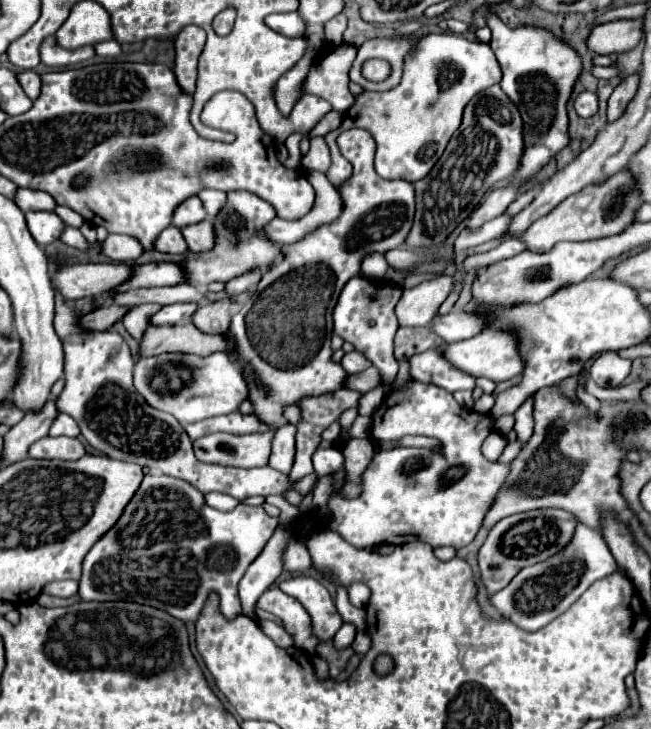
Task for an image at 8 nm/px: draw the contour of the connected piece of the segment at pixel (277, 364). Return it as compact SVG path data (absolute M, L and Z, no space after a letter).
M349 129L343 131L337 138L337 144L342 155L349 160L353 167L353 173L343 185L337 185L339 193L343 193L343 213L339 215L339 221L333 221L331 225L323 225L323 229L317 229L315 233L307 233L299 245L283 245L283 259L267 273L263 273L255 303L249 309L249 313L243 317L243 311L239 311L231 319L231 329L237 347L239 347L239 367L251 367L253 379L247 383L249 387L249 401L253 405L253 411L259 419L267 421L267 425L283 427L287 419L283 417L285 407L299 405L303 397L317 397L325 393L335 393L343 387L343 381L347 381L347 371L341 367L341 363L333 363L333 349L331 349L331 333L333 333L333 321L331 313L337 305L339 293L345 287L345 283L359 275L359 265L369 253L387 253L391 249L397 249L403 245L415 215L415 191L413 185L407 181L387 181L381 179L373 169L373 137L363 129Z

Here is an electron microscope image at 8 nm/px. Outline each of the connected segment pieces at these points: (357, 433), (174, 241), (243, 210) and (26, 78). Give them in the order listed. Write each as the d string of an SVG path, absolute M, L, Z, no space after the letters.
M357 417L353 427L351 427L351 437L367 437L367 431L371 427L371 419L369 417Z
M171 225L157 237L155 249L161 251L161 253L185 253L187 251L187 243L185 243L181 231Z
M231 191L225 207L219 217L213 221L217 231L217 243L207 253L187 253L187 261L183 263L187 269L187 277L191 285L211 283L211 281L229 281L245 271L261 267L265 271L271 263L279 259L279 247L275 247L267 237L263 237L261 227L275 217L275 209L267 205L267 201L259 199L247 191Z
M25 71L25 73L17 73L17 79L19 79L19 85L23 87L23 91L35 101L41 91L41 77L33 71Z

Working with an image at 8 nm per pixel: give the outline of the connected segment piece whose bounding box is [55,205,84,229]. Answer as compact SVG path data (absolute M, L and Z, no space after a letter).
M57 205L55 213L64 221L65 224L77 227L77 229L79 229L84 223L84 219L68 207Z

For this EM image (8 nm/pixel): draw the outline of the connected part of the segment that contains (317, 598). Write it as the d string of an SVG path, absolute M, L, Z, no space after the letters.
M301 575L301 577L293 577L279 583L279 589L303 603L303 607L311 615L315 637L319 637L321 641L333 639L333 635L343 625L343 619L337 613L331 593L321 581Z

